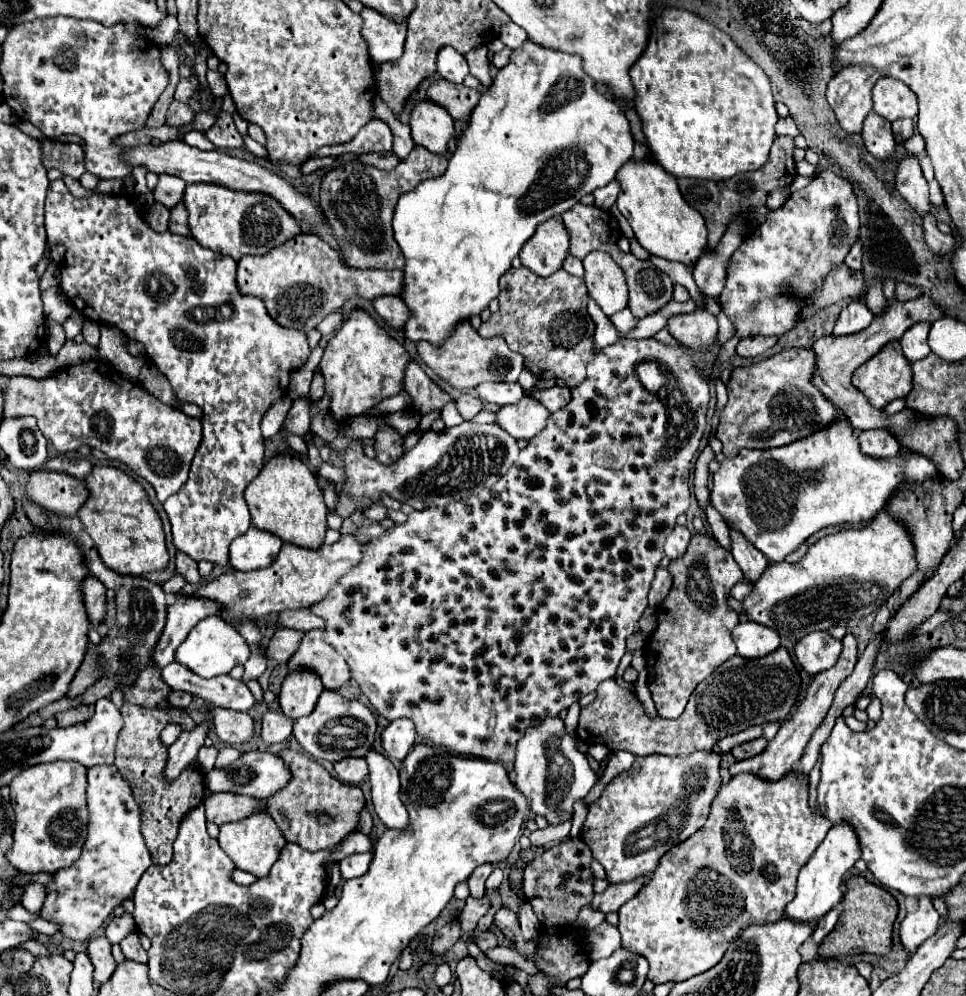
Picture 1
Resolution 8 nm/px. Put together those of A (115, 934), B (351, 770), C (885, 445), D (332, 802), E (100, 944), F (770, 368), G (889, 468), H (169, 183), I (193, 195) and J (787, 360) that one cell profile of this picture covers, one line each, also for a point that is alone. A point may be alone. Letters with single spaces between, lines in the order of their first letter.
A
B
C
D
E
F J
G
H
I

